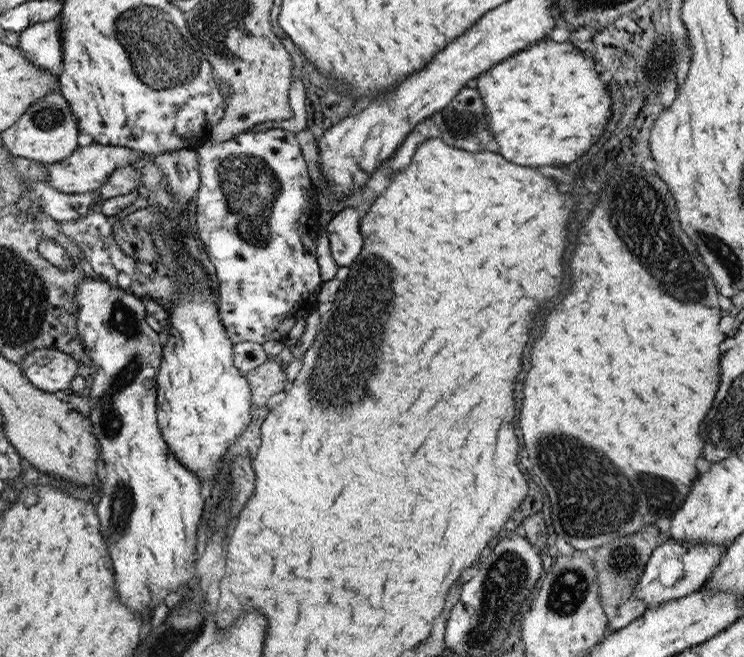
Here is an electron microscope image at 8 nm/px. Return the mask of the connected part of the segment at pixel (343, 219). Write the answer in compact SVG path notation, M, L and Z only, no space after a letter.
M347 207L336 213L327 224L331 254L339 267L349 267L359 258L363 247L363 237L359 232L360 219L356 208Z

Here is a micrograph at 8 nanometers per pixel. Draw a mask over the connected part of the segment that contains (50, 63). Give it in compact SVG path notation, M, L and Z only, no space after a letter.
M60 18L32 24L20 33L18 48L38 68L59 74L63 69L62 38L60 38Z

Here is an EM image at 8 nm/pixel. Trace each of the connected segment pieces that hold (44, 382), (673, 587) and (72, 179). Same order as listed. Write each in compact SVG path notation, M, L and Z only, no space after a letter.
M52 347L30 351L19 365L36 388L49 393L68 388L78 374L77 360Z
M667 538L648 559L644 572L640 575L638 583L634 588L632 598L642 600L646 604L646 609L656 608L664 602L676 598L684 598L688 594L692 594L694 590L701 588L712 575L716 565L722 561L724 551L728 546L698 546L698 544L690 544L690 542L674 542Z
M93 142L88 146L79 146L65 160L47 165L47 182L53 190L65 194L98 191L116 168L124 168L142 157L151 158L151 155L128 147Z

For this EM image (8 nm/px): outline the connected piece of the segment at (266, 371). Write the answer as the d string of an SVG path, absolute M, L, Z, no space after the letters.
M272 357L244 375L251 390L253 407L266 406L271 396L286 390L285 386L288 383L284 368Z

